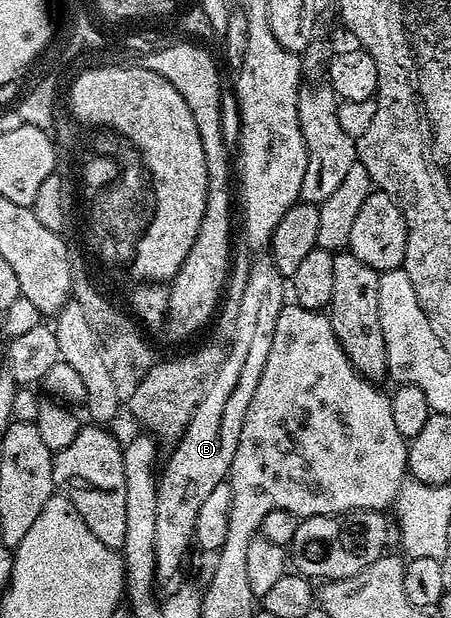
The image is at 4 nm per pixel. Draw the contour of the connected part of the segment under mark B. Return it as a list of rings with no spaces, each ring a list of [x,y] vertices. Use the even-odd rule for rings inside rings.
[[[254,260],[249,266],[247,288],[243,291],[243,299],[239,303],[239,319],[235,319],[233,341],[229,345],[227,359],[219,367],[211,387],[205,397],[195,407],[195,415],[191,415],[191,423],[185,433],[175,443],[173,454],[164,458],[157,479],[157,498],[155,499],[155,571],[158,582],[169,581],[181,569],[185,555],[194,544],[193,532],[195,519],[199,515],[199,507],[211,495],[214,487],[229,476],[231,459],[235,459],[235,447],[239,447],[239,431],[243,431],[243,419],[247,415],[247,407],[251,407],[251,395],[255,395],[255,387],[259,384],[259,375],[263,375],[263,363],[267,363],[267,351],[271,351],[271,335],[275,335],[275,319],[279,319],[279,311],[287,304],[287,281],[279,275],[272,260]]]

